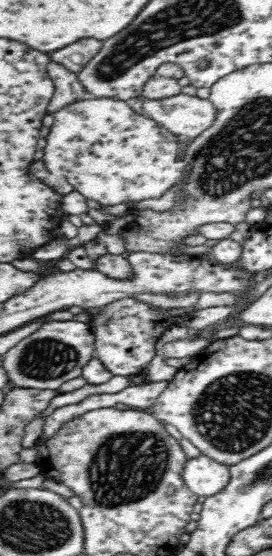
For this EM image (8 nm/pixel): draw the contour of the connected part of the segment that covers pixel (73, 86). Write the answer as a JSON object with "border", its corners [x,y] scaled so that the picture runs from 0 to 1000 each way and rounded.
{"border":[[[191,110],[173,129],[184,142],[195,142],[202,155],[195,178],[184,182],[176,192],[176,205],[195,207],[202,200],[232,196],[265,185],[349,178],[313,164],[283,133],[265,131],[265,128],[243,128],[243,121],[228,121],[221,113]]]}

